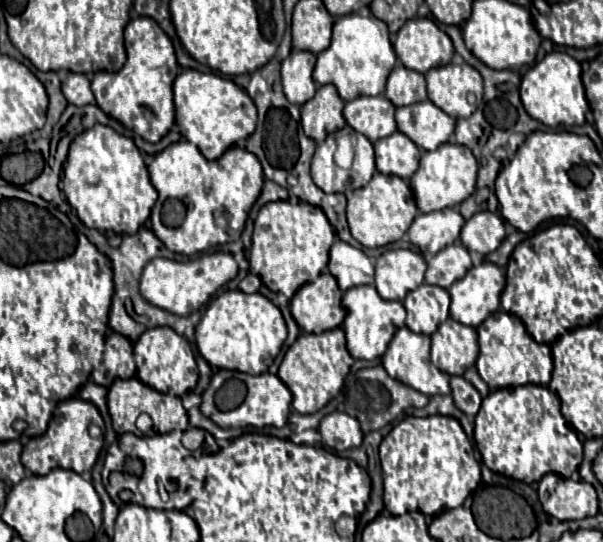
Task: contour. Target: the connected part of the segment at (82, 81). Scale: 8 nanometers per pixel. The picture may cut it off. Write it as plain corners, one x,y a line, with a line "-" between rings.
68,72
62,78
62,92
66,100
74,106
86,106
94,102
94,94
90,90
90,80
84,74
74,74

